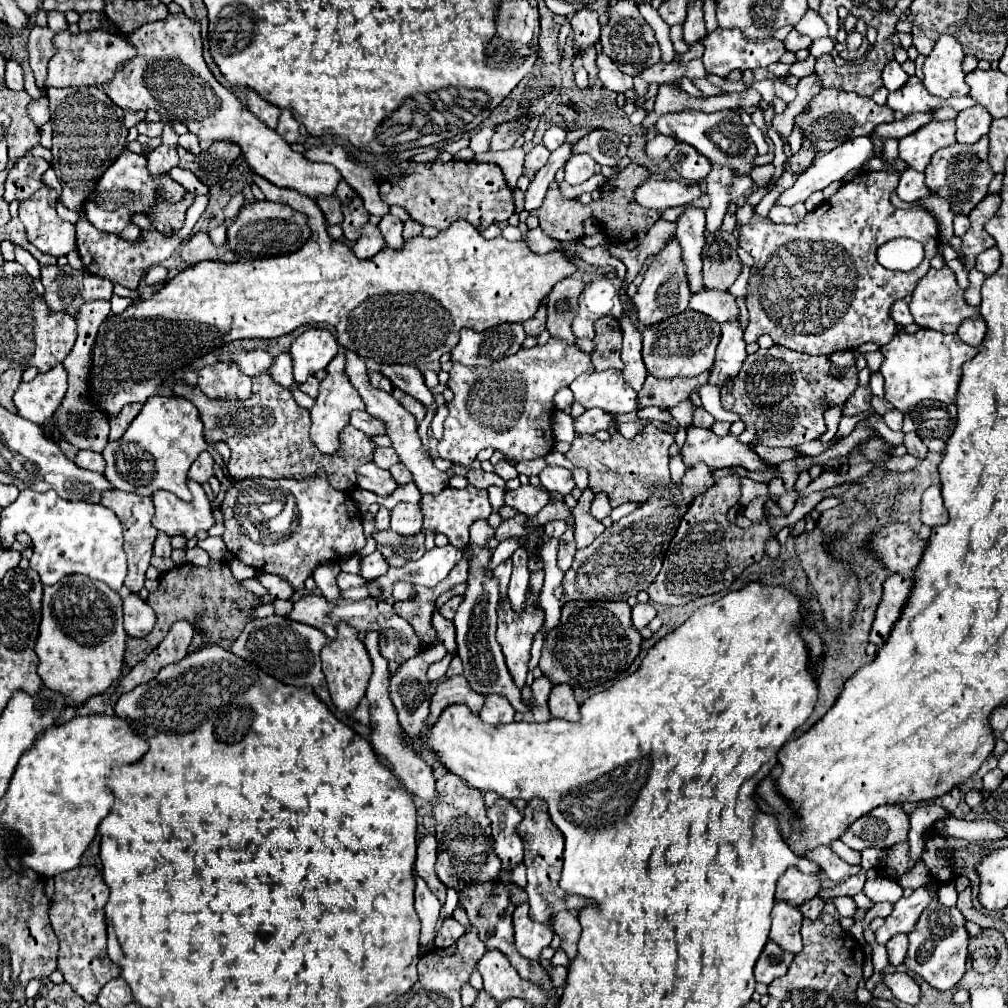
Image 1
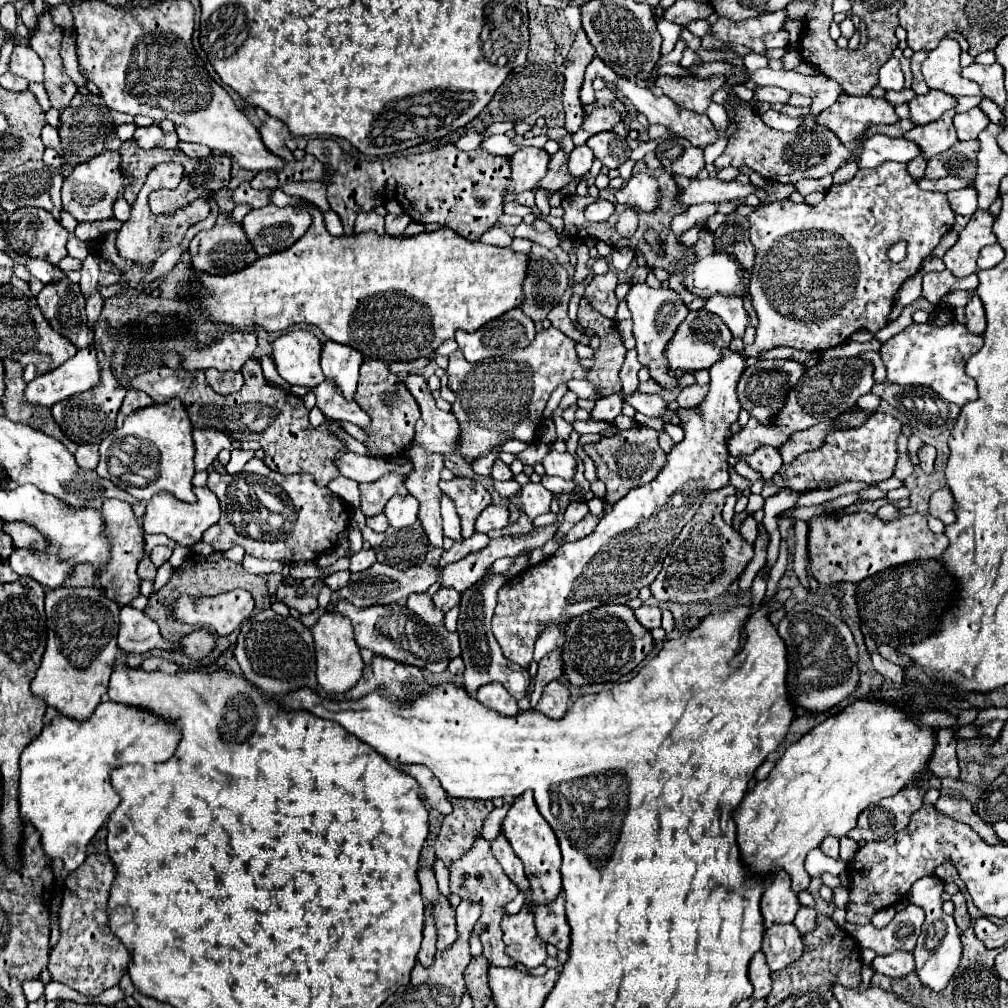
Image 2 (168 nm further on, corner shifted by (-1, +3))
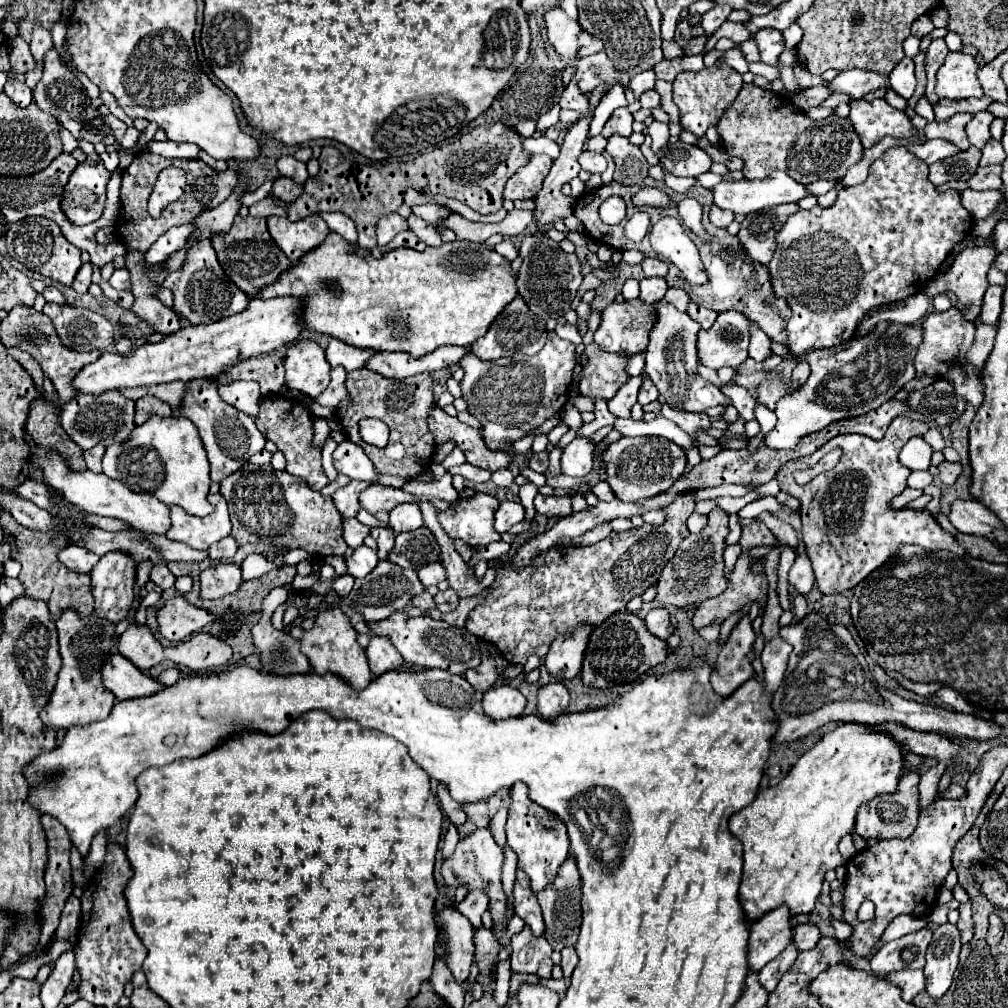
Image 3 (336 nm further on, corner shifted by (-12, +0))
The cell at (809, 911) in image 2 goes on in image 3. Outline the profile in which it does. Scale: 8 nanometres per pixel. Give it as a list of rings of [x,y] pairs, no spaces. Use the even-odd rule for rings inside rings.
[[[800,924],[794,928],[792,932],[792,944],[802,952],[802,950],[810,950],[816,946],[816,942],[820,940],[820,932],[814,924]]]

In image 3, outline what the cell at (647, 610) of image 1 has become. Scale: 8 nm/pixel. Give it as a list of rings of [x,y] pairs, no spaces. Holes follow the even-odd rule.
[[[666,608],[650,610],[644,622],[646,622],[646,628],[660,640],[668,640],[668,636],[674,632],[674,628],[670,626],[670,614]]]

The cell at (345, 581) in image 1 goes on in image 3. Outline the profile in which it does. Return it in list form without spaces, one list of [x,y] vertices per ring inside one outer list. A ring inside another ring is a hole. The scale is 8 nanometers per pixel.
[[[350,574],[336,576],[336,578],[332,580],[332,590],[334,590],[340,598],[344,598],[344,596],[348,596],[348,592],[352,590],[352,584],[354,584],[354,578],[352,578]]]

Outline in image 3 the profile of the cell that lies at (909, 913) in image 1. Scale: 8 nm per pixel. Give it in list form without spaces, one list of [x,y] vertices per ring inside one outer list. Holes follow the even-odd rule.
[[[922,928],[914,934],[906,934],[894,942],[888,942],[884,948],[880,948],[872,960],[872,972],[886,976],[890,972],[898,970],[920,970],[924,968],[924,954],[930,944],[932,930]]]

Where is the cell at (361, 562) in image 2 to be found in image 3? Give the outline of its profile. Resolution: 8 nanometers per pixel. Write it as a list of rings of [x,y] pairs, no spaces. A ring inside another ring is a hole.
[[[358,546],[352,556],[346,558],[346,568],[348,568],[348,574],[354,576],[354,578],[362,578],[366,576],[368,572],[372,572],[378,564],[378,556],[376,556],[376,550],[374,548],[368,548],[368,546]]]

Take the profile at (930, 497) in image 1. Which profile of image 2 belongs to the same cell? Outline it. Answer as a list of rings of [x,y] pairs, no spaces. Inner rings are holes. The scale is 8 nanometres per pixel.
[[[939,489],[931,495],[929,501],[929,515],[941,519],[945,525],[955,521],[955,513],[953,513],[953,495],[949,489]]]

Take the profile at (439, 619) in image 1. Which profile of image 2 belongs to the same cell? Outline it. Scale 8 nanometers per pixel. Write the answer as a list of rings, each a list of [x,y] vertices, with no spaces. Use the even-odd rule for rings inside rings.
[[[425,593],[409,595],[407,607],[409,607],[415,615],[419,615],[425,623],[429,623],[429,625],[443,625],[445,613],[439,611],[439,609],[433,605],[433,601],[431,601],[429,595],[425,595]]]

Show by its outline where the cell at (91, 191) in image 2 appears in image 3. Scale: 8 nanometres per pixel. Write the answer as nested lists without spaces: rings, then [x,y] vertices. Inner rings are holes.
[[[96,152],[90,154],[84,164],[76,166],[64,186],[64,198],[60,200],[64,214],[72,224],[84,226],[100,218],[106,202],[108,180],[110,172],[104,168]]]

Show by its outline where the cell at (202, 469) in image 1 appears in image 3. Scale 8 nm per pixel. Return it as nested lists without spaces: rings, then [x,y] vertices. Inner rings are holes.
[[[192,380],[188,382],[188,388],[184,390],[184,404],[176,408],[176,416],[188,418],[194,422],[194,426],[200,432],[200,438],[204,442],[204,448],[208,452],[208,460],[212,466],[210,478],[212,482],[220,482],[242,464],[250,460],[252,454],[260,452],[265,447],[266,438],[260,434],[260,430],[254,424],[254,418],[232,408],[218,396],[218,384],[214,380]]]

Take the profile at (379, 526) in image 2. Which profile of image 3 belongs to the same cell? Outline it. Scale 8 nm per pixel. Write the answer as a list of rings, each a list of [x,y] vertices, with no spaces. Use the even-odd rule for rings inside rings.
[[[372,528],[372,538],[378,542],[378,558],[388,560],[388,554],[392,552],[392,544],[396,538],[394,532],[386,528]]]

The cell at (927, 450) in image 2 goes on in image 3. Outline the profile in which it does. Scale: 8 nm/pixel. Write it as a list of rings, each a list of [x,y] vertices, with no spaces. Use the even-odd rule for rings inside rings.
[[[942,462],[938,466],[938,476],[944,484],[954,484],[956,478],[960,476],[962,472],[962,464],[952,464],[952,462]]]

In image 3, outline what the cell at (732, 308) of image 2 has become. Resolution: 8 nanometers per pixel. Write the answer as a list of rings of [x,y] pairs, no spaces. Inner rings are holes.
[[[752,322],[752,338],[750,338],[748,352],[750,352],[750,358],[754,358],[756,362],[764,362],[774,354],[770,348],[770,338],[754,322]]]

